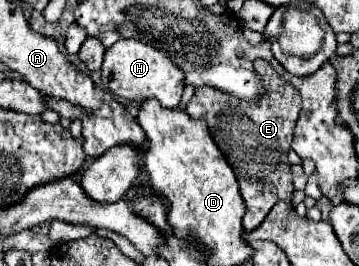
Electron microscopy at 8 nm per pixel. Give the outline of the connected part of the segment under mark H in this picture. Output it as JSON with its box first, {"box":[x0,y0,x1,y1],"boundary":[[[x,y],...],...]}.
{"box":[102,40,184,108],"boundary":[[[118,40],[104,54],[102,82],[116,96],[126,100],[144,100],[154,96],[162,108],[178,108],[184,92],[184,72],[168,58],[166,52],[140,40]]]}

